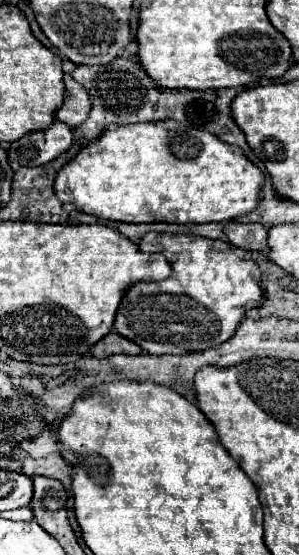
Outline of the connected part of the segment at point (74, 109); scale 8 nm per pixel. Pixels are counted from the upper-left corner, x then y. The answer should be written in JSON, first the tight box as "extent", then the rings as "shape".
{"extent":[55,73,91,127],"shape":[[[69,73],[63,75],[63,83],[65,83],[65,101],[55,111],[55,119],[67,123],[69,127],[77,127],[87,119],[91,111],[91,97]]]}

